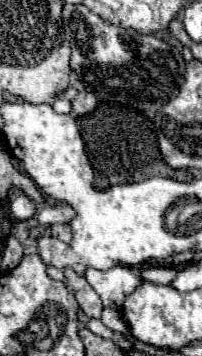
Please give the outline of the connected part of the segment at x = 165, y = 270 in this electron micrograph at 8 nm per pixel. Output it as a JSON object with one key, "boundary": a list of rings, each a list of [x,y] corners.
{"boundary":[[[149,267],[141,271],[143,279],[157,283],[157,285],[169,285],[175,277],[177,277],[177,269],[175,267]]]}

